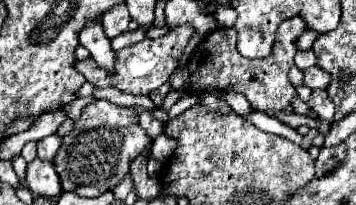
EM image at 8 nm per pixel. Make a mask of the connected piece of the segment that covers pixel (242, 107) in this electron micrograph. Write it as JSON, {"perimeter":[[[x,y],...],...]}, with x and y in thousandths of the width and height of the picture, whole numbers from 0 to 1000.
{"perimeter":[[[584,434],[584,454],[607,454],[607,463],[629,473],[652,532],[669,532],[669,551],[674,551],[674,561],[680,561],[680,551],[708,541],[708,532],[702,532],[702,512],[697,512],[697,493],[691,493],[680,463],[669,463],[669,454],[624,454],[624,444],[612,444],[612,434]]]}

